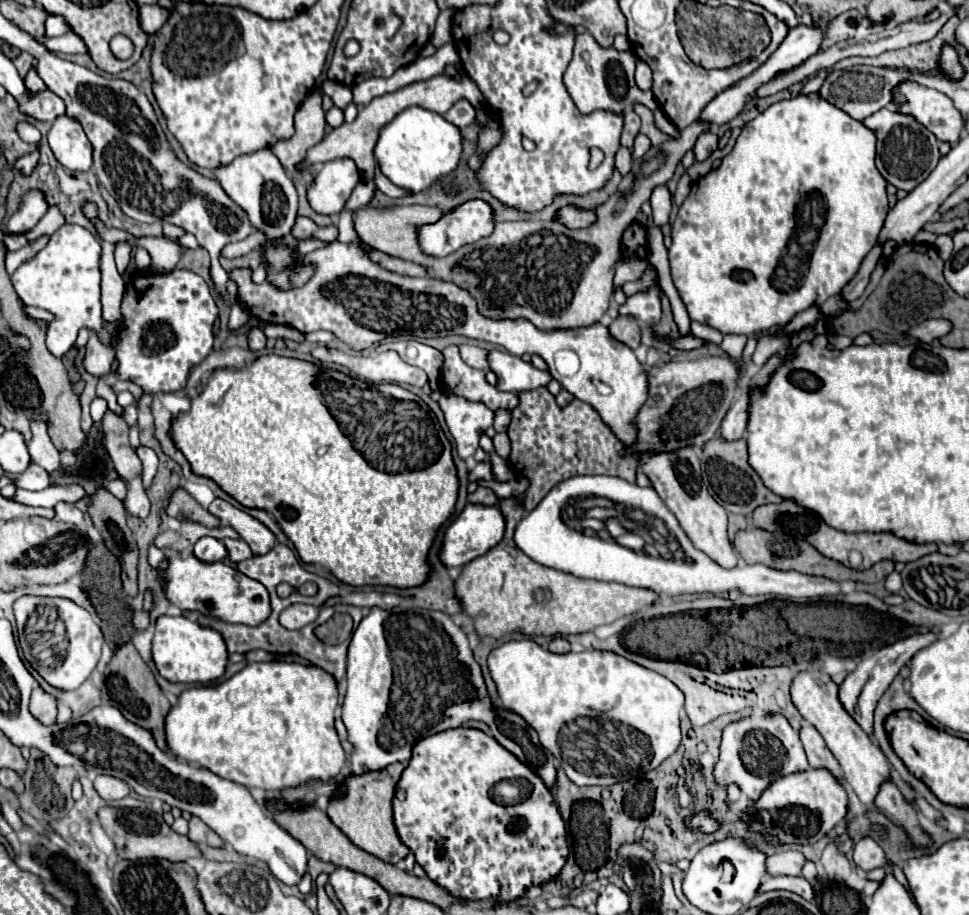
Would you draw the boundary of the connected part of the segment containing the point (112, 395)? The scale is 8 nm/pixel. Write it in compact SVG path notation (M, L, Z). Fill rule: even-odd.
M113 360L113 364L111 364L111 372L99 380L99 384L97 384L97 396L105 398L107 404L109 404L109 408L115 410L117 414L121 414L121 412L123 412L123 406L117 404L117 392L113 390L113 386L111 386L111 382L109 382L111 376L113 376L115 372L117 372L117 360Z

